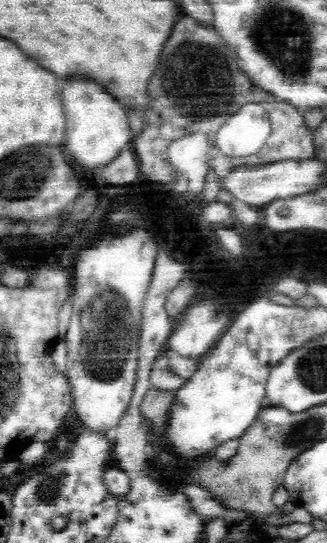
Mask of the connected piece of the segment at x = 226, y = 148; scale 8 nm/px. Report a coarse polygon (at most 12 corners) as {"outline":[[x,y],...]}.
{"outline":[[247,102],[217,131],[217,150],[255,154],[270,131],[265,108]]}

